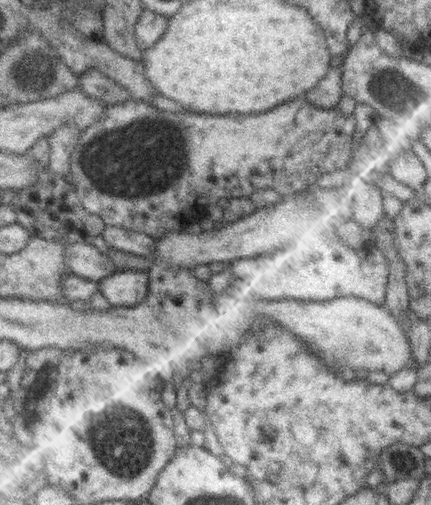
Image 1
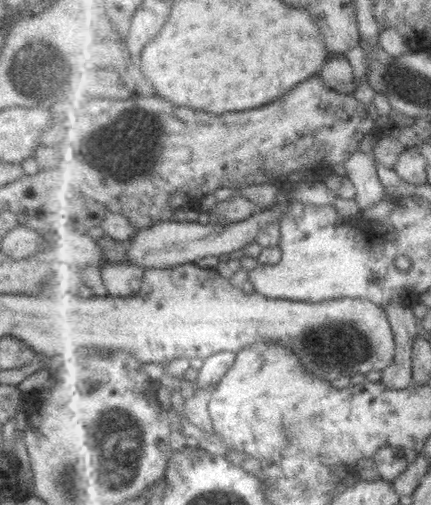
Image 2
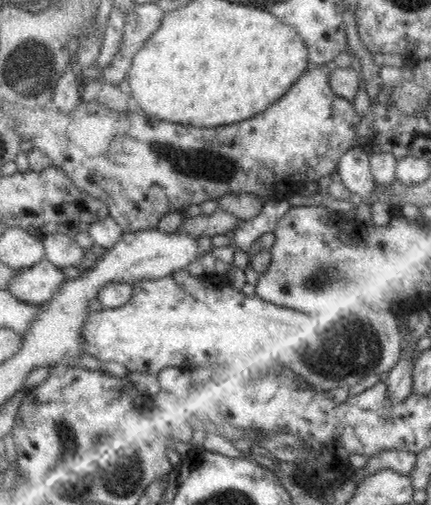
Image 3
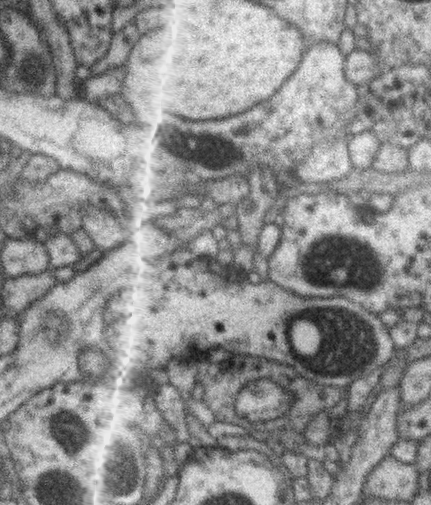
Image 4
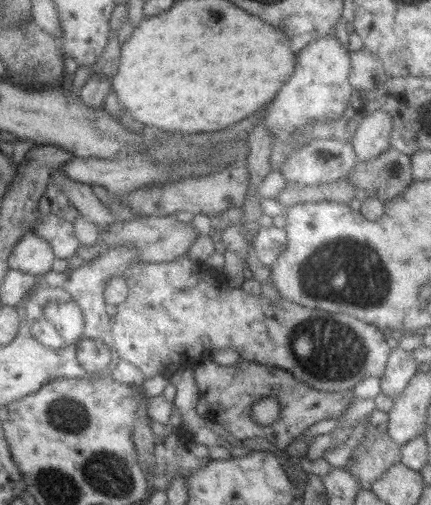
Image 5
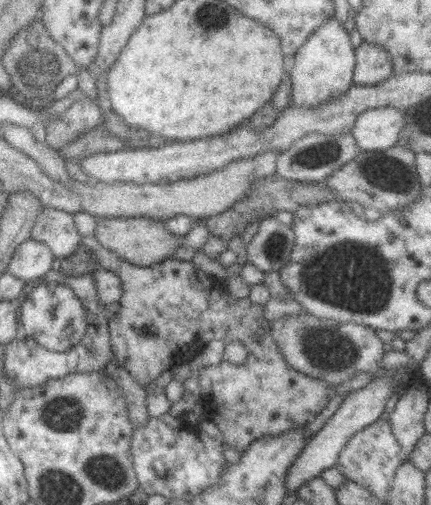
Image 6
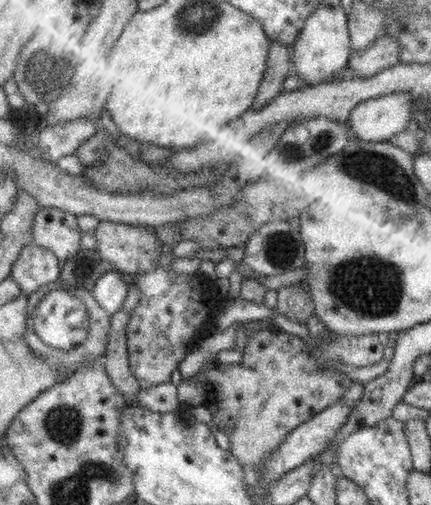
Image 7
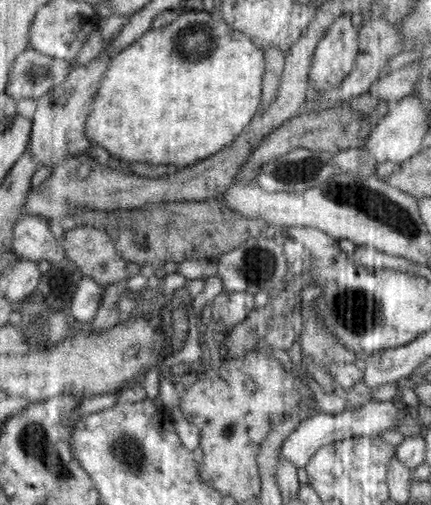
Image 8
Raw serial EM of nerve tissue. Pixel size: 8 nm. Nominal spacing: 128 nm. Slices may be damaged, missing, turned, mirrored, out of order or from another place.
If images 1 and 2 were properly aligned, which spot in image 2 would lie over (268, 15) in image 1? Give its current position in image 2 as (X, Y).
(272, 7)

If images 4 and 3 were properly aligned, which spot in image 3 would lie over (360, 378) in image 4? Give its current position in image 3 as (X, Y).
(365, 382)

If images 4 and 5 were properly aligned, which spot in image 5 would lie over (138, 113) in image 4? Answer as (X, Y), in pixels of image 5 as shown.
(138, 105)

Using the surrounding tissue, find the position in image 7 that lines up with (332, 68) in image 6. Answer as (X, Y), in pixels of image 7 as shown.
(326, 63)

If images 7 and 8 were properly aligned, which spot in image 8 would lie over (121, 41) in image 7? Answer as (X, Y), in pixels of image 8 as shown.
(126, 60)

